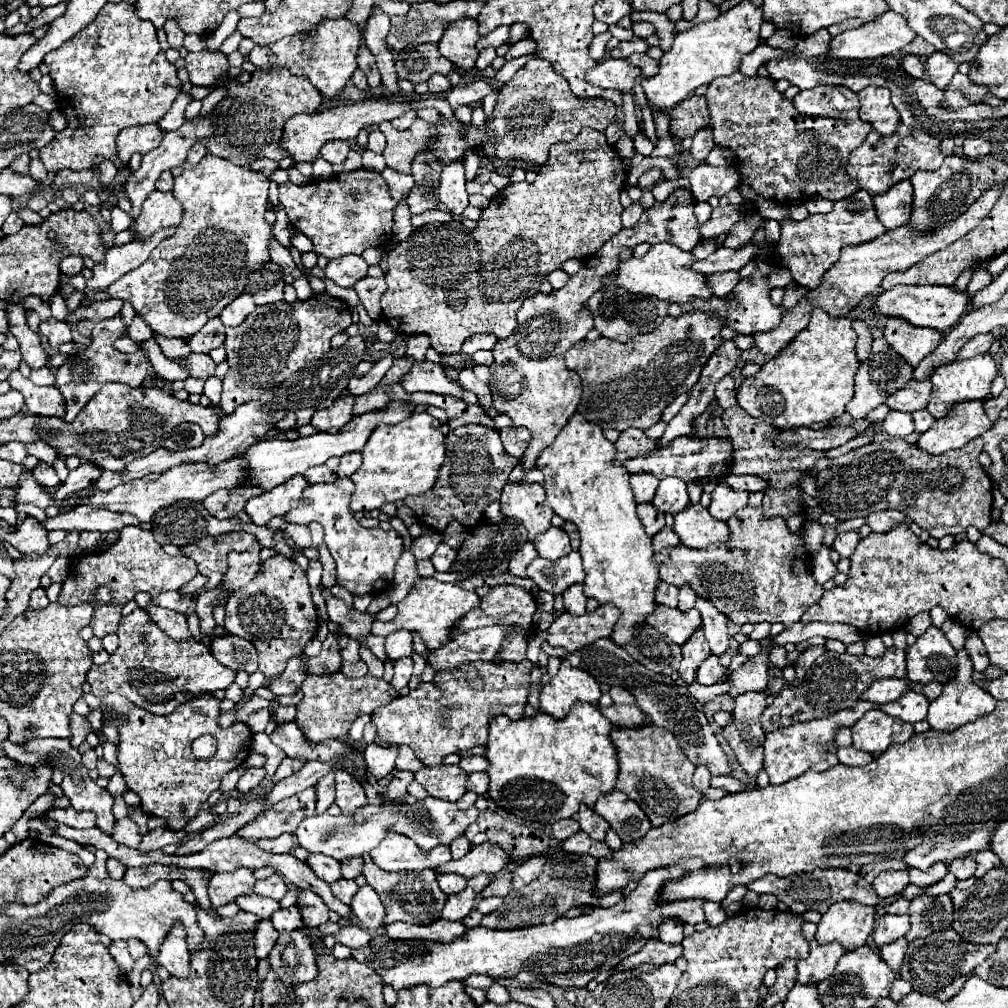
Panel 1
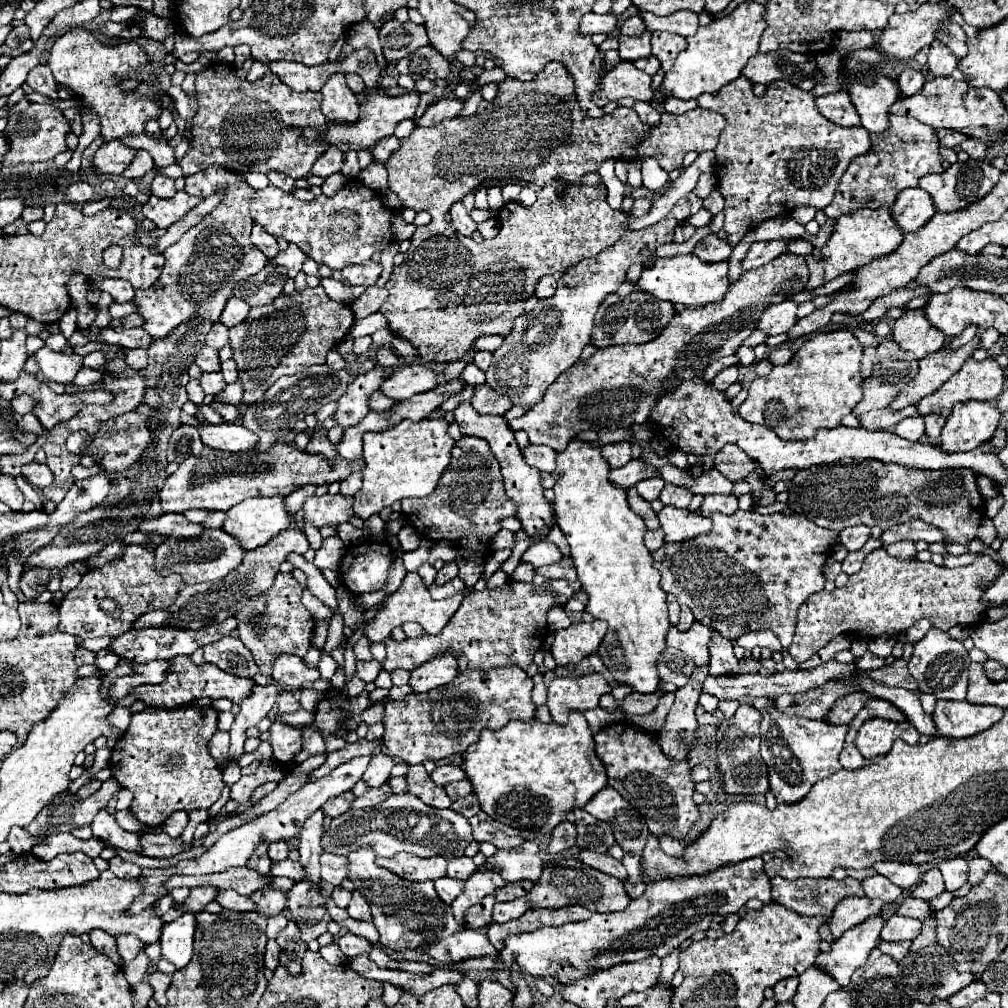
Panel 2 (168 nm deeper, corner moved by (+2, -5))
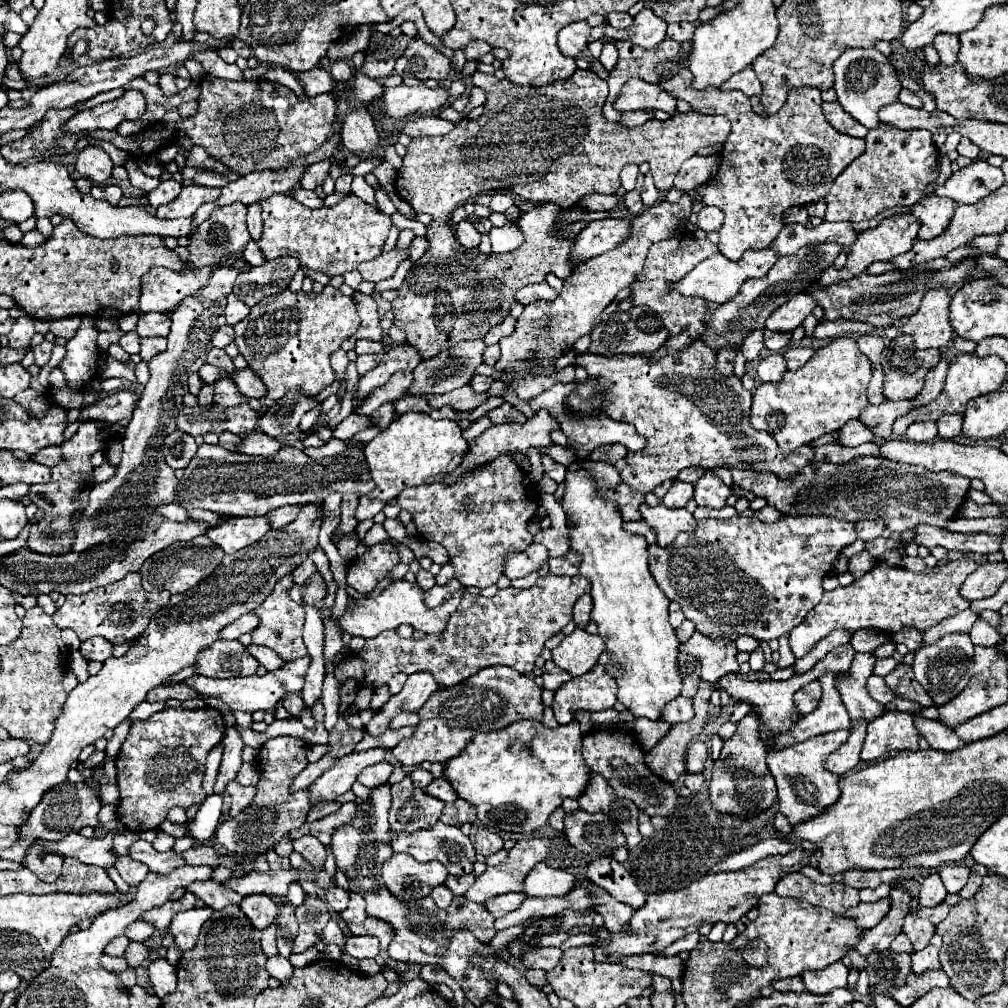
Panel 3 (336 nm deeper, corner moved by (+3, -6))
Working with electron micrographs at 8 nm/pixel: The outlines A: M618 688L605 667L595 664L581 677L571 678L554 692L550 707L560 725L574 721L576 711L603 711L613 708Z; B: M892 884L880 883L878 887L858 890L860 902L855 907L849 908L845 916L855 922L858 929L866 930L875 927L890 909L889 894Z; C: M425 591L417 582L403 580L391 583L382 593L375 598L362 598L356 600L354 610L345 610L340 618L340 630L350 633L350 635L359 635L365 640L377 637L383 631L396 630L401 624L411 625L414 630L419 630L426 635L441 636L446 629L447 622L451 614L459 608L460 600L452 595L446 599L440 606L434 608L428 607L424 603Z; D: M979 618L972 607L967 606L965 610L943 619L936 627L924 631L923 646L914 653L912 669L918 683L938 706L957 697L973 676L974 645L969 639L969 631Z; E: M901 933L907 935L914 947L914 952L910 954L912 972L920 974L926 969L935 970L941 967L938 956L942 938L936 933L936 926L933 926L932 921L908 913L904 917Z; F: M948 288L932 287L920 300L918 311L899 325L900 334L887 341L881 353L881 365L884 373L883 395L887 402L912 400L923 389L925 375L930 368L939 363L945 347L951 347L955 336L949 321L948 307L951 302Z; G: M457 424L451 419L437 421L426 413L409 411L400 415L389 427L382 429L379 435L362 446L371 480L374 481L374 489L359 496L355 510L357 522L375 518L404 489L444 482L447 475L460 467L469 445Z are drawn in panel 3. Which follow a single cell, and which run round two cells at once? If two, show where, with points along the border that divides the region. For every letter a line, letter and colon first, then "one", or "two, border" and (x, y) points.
A: one
B: two, border (887, 898), (883, 897), (874, 901), (860, 902)
C: one
D: two, border (968, 633), (953, 631), (923, 644)
E: two, border (935, 933), (930, 937), (923, 949), (914, 951)
F: two, border (900, 333), (907, 334), (918, 349), (934, 347), (943, 351)
G: one

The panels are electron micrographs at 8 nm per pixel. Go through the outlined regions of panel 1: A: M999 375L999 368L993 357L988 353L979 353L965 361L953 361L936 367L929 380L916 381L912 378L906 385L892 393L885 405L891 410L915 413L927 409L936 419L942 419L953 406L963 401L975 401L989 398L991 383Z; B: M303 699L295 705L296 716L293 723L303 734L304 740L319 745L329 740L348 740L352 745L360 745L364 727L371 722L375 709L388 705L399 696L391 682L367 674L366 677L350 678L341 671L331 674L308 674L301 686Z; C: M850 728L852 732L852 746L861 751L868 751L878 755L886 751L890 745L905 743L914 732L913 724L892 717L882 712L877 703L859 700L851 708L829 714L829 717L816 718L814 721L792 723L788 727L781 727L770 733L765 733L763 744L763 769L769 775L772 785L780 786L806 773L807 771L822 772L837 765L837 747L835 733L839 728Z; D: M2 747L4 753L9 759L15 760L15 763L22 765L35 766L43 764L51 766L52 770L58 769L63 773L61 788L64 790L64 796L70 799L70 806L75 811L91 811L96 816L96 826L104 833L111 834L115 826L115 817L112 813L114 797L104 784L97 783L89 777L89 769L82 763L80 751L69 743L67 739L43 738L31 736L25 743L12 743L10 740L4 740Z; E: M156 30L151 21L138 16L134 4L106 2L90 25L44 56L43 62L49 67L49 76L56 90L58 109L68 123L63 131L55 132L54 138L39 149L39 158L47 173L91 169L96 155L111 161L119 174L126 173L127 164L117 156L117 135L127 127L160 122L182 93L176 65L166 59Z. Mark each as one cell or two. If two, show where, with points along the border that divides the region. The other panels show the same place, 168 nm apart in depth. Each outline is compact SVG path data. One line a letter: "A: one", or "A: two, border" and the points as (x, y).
A: two, border (930, 380), (930, 394), (926, 408)
B: two, border (370, 714), (362, 713), (352, 722), (347, 732), (347, 739)
C: two, border (878, 708), (868, 710), (850, 728)
D: one
E: one

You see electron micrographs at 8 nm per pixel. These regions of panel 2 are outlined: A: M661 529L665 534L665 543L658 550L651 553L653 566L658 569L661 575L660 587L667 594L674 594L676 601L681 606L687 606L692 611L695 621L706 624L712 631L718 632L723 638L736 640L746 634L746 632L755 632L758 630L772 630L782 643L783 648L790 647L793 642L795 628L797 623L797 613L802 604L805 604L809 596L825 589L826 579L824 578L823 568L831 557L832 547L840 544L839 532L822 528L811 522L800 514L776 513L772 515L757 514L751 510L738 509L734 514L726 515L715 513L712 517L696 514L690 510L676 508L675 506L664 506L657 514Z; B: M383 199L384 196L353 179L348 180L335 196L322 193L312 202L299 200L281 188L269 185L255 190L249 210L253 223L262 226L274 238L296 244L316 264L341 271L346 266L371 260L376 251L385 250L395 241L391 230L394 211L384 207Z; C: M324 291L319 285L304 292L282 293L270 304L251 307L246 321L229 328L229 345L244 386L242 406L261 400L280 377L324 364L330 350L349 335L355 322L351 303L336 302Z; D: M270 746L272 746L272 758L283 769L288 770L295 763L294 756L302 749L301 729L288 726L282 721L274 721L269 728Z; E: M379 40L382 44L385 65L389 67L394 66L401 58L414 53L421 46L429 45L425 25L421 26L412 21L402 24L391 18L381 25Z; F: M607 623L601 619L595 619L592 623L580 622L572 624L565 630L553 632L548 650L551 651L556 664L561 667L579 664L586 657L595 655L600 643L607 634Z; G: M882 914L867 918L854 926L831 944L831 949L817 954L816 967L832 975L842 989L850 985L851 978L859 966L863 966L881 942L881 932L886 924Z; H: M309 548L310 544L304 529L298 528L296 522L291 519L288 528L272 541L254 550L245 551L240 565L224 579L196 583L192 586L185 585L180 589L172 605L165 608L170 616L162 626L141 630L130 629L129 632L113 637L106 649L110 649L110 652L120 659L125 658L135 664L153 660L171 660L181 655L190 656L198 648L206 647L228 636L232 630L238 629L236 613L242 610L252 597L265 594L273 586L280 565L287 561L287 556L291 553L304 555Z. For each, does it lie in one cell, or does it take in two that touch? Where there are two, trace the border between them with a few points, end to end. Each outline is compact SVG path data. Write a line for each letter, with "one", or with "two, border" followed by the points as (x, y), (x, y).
A: two, border (711, 517), (711, 527), (707, 532), (700, 533), (688, 540), (665, 543)
B: one
C: one
D: one
E: one
F: one
G: one
H: two, border (234, 617), (230, 616), (198, 629), (161, 626)

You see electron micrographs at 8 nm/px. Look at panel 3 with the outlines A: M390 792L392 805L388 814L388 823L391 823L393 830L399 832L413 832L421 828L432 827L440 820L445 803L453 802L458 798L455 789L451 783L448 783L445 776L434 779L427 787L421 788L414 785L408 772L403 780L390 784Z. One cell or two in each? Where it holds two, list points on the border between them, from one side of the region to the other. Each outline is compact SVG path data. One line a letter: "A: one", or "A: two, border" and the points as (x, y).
A: two, border (422, 790), (434, 796), (445, 802)

